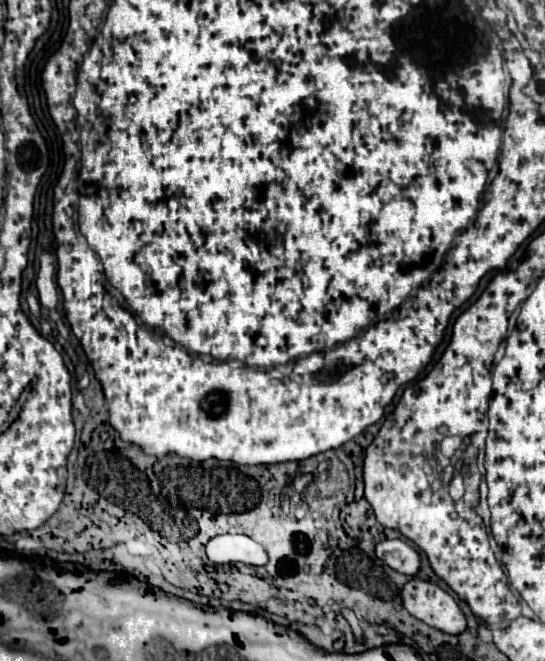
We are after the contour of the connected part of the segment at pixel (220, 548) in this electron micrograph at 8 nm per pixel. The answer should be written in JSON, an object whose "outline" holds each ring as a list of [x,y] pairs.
{"outline":[[[218,535],[208,541],[206,555],[212,563],[244,563],[262,567],[268,563],[268,553],[248,535]]]}

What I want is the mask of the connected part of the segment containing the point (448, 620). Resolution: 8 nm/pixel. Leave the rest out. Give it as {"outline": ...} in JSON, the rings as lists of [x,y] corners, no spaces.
{"outline":[[[410,579],[402,587],[400,597],[404,609],[412,617],[424,621],[434,629],[452,635],[458,635],[466,629],[466,617],[462,615],[454,597],[434,583]]]}

